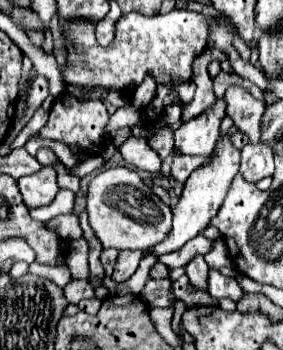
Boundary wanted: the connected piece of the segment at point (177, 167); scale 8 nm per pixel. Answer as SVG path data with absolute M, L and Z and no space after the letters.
M173 156L173 161L171 164L171 176L177 180L177 182L185 182L189 178L189 174L205 162L205 157L201 156Z

